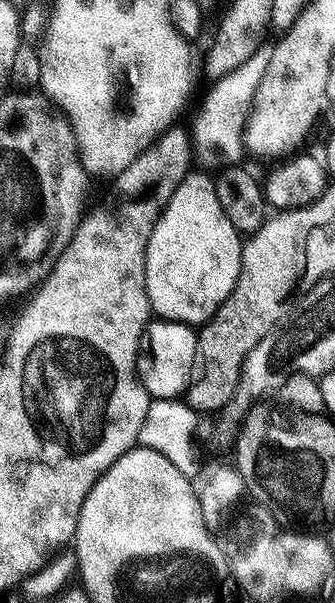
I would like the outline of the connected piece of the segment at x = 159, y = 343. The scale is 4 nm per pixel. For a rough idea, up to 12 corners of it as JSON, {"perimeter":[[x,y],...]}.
{"perimeter":[[147,324],[138,378],[151,399],[185,395],[199,362],[198,330]]}

